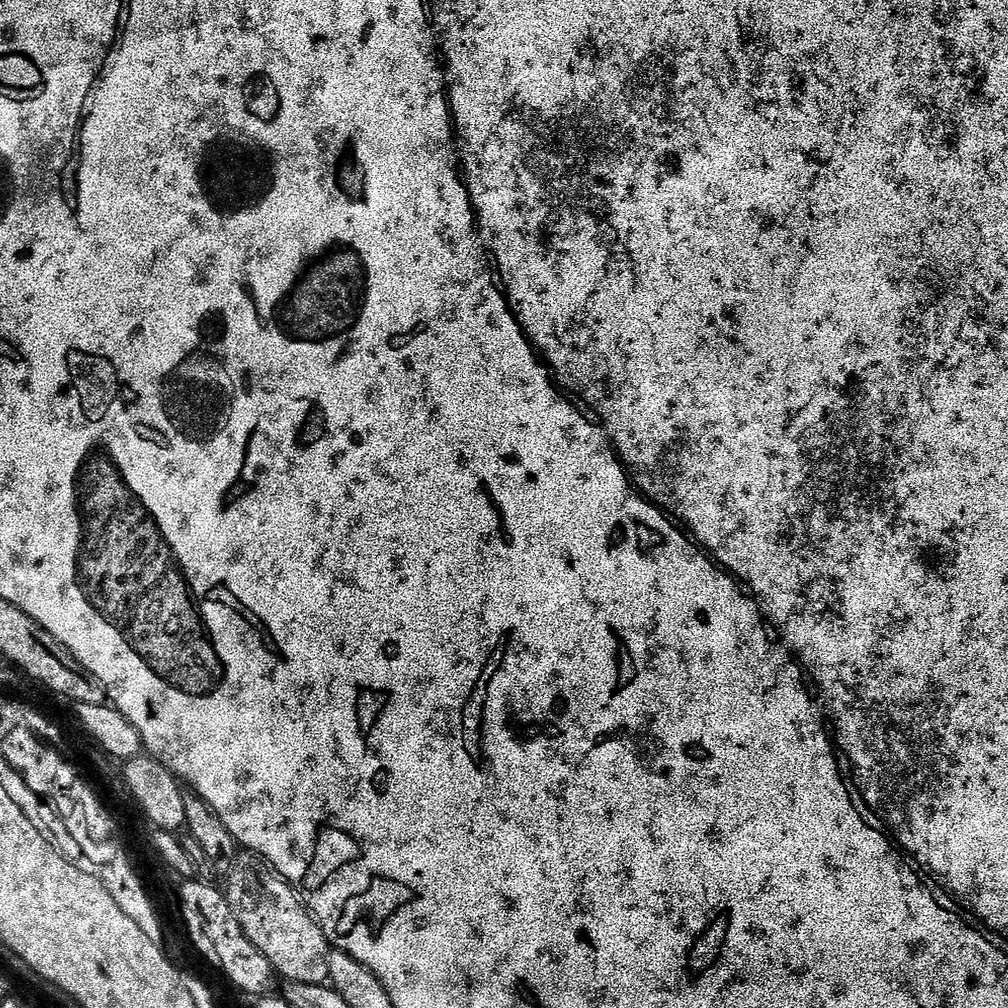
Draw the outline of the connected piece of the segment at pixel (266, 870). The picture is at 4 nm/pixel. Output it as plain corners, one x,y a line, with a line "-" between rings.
244,850
227,873
226,895
238,926
266,954
273,973
284,980
307,984
328,984
330,974
330,945
315,916
308,910
299,892
274,870
270,862

